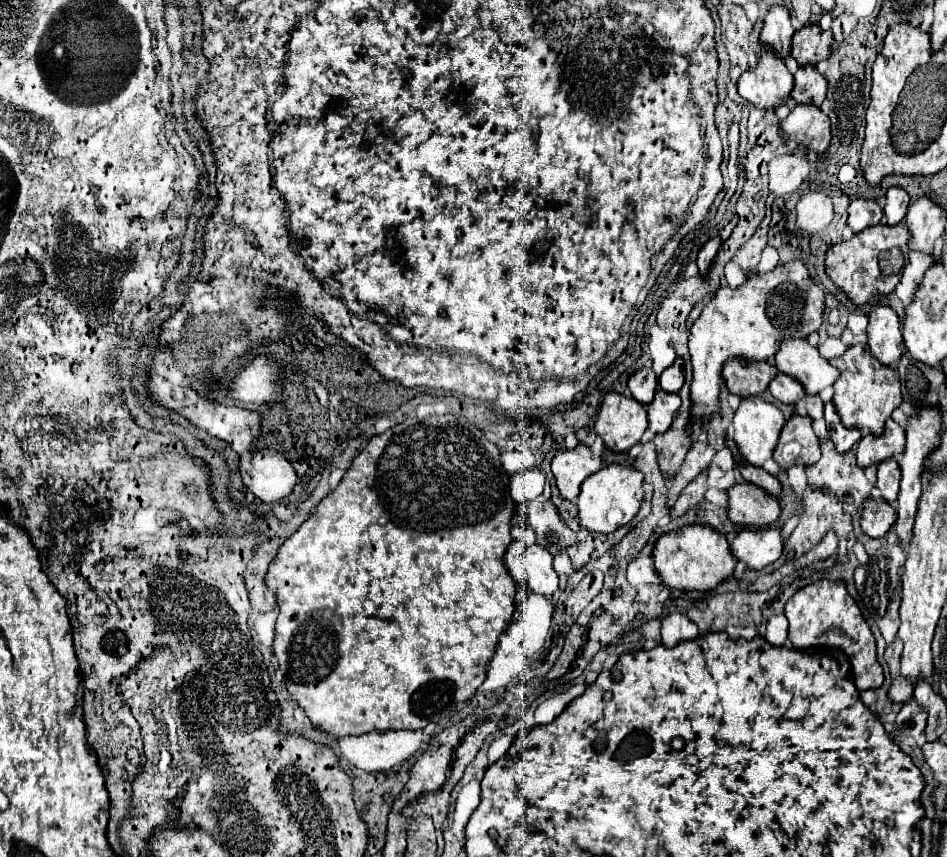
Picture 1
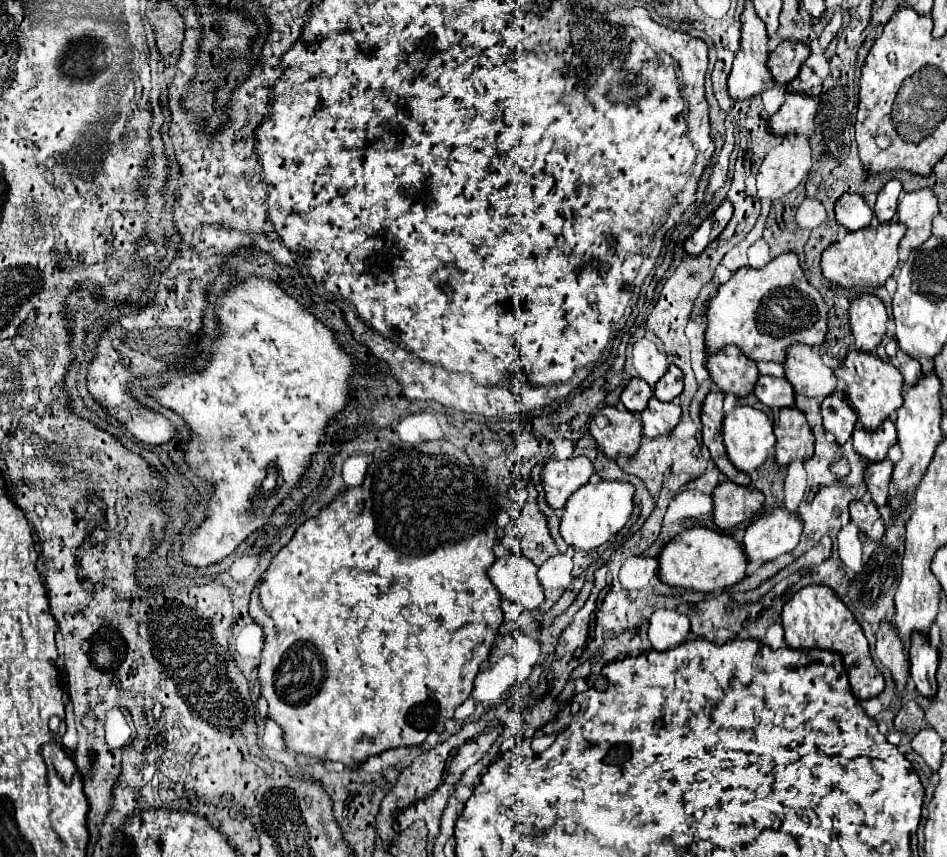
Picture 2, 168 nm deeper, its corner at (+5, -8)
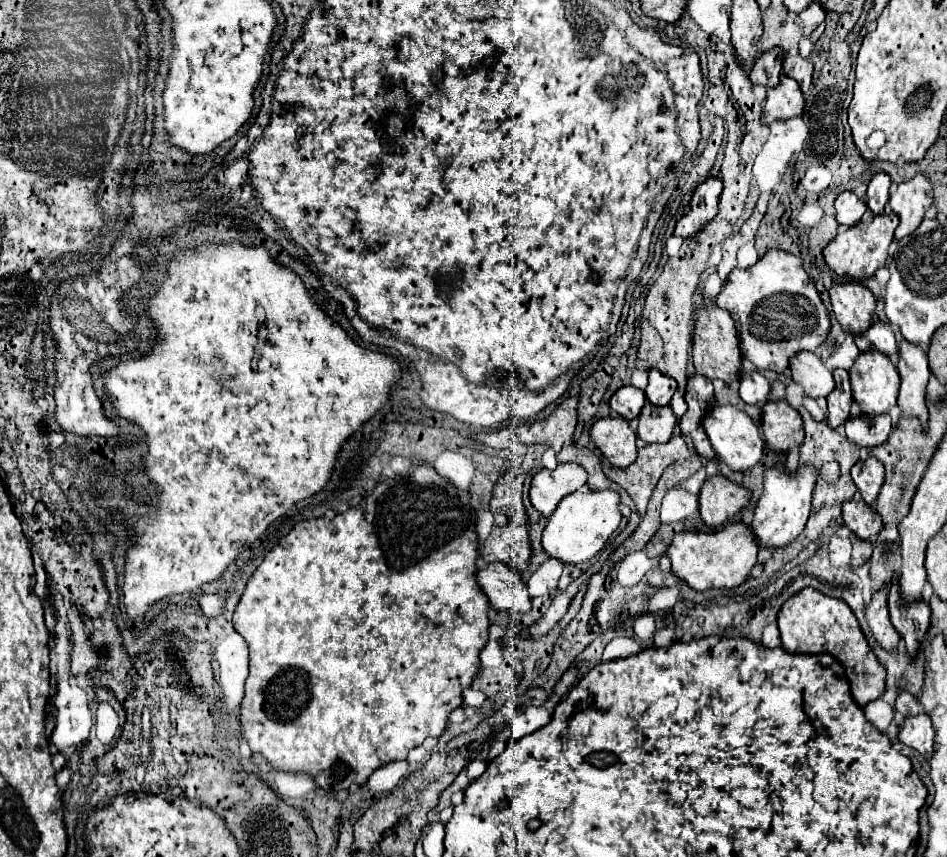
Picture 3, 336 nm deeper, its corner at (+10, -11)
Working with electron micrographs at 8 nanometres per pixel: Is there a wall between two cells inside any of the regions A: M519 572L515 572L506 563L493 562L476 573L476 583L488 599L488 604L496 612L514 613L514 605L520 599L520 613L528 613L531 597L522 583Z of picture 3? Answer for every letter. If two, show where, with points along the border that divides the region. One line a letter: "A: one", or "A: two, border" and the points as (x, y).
A: one

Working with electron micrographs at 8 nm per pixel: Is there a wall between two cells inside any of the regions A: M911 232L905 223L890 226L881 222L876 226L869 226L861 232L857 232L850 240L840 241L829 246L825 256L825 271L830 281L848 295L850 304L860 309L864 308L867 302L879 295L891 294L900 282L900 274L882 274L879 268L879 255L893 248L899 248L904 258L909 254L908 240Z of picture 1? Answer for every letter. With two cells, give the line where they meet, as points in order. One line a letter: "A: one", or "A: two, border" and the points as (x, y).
A: one

